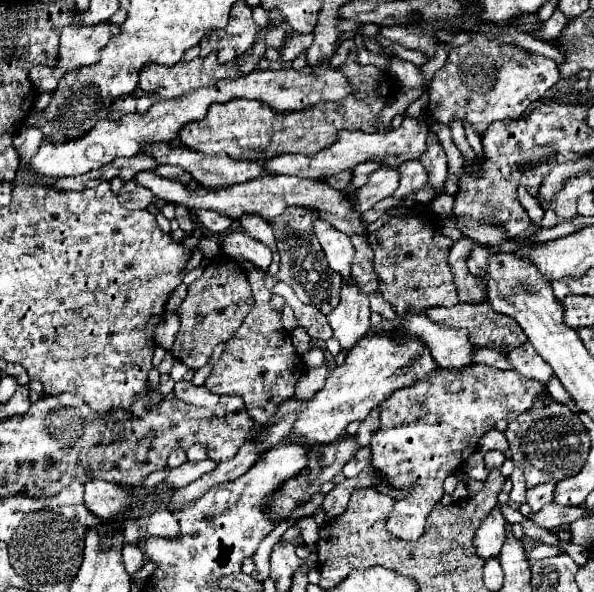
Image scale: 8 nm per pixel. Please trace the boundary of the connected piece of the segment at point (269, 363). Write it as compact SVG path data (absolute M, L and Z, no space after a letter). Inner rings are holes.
M254 268L248 280L252 284L256 306L246 316L242 326L236 330L234 338L230 338L230 342L226 344L226 352L212 368L210 376L204 382L204 388L210 390L212 394L220 394L220 396L236 394L244 398L248 416L254 422L264 424L274 414L274 408L280 400L294 396L296 380L300 380L300 374L304 374L304 362L300 354L296 354L292 346L292 338L282 326L280 314L268 306L268 300L272 294L264 284L264 272ZM296 356L298 356L298 364L296 364Z

